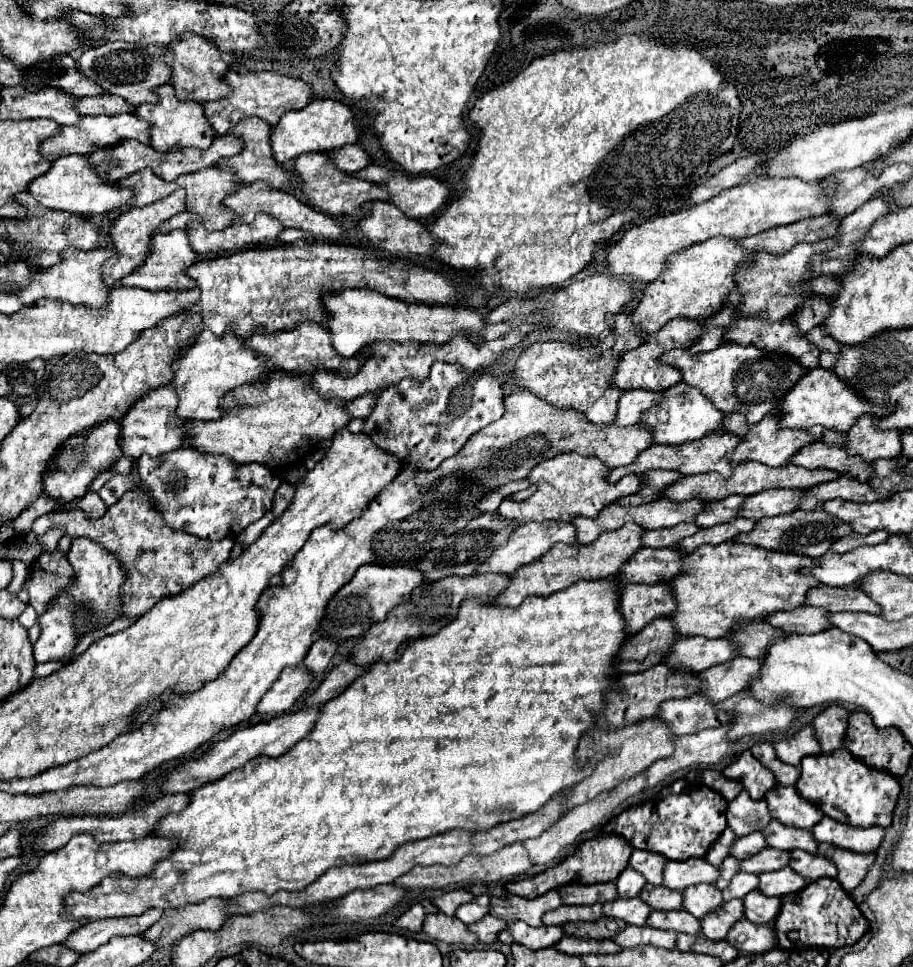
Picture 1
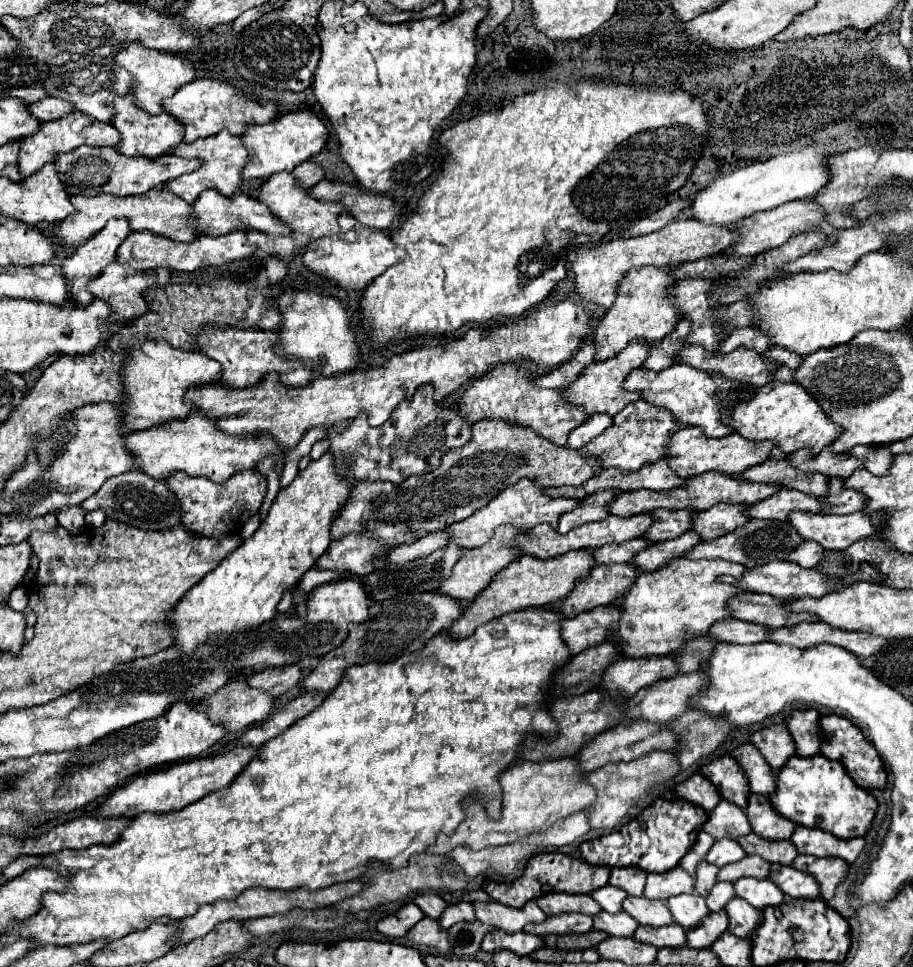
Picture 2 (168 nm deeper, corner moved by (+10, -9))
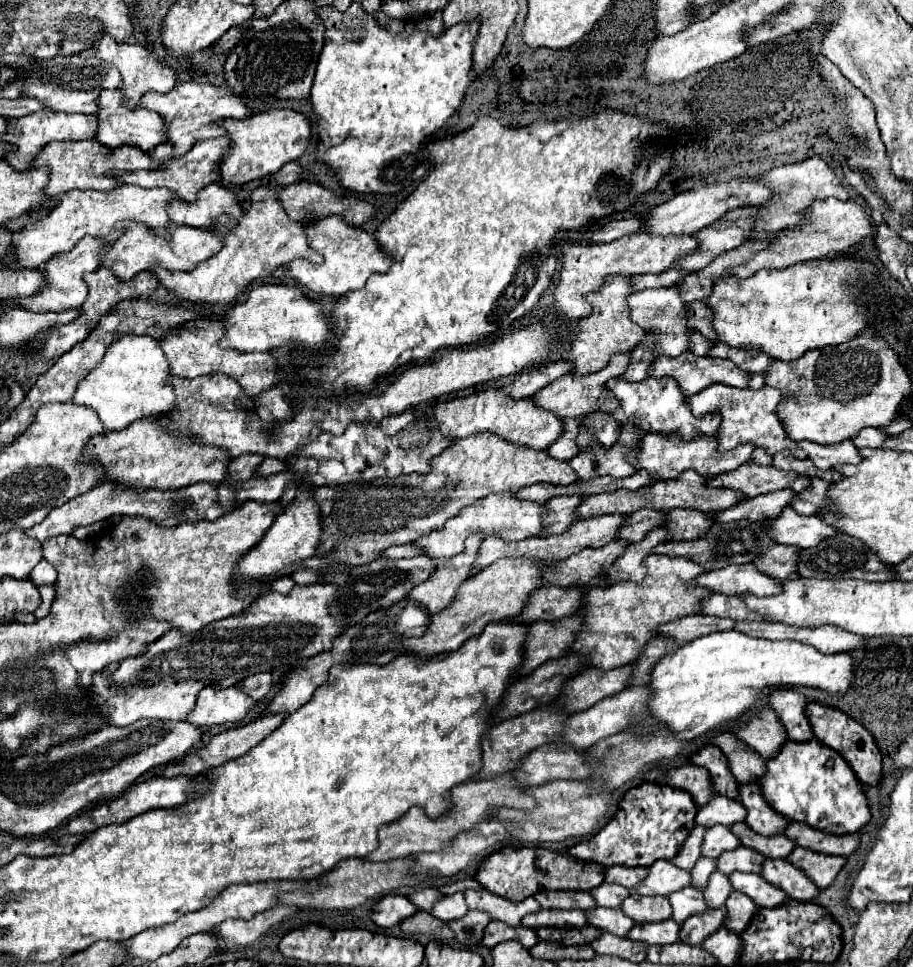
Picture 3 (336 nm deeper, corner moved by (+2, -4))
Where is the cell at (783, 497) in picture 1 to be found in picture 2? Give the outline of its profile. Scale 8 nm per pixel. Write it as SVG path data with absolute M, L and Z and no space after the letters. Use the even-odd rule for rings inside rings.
M715 504L713 508L699 512L693 518L693 530L703 540L713 540L719 536L725 536L727 532L733 532L733 528L739 528L747 524L747 504Z

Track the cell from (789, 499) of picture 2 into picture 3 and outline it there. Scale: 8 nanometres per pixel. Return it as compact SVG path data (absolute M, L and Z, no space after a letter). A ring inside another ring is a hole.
M781 489L781 491L759 495L753 499L743 499L737 505L733 505L731 509L715 513L713 521L715 523L731 523L731 521L741 521L741 519L749 519L749 521L773 519L775 515L779 515L783 511L783 507L793 497L795 497L795 493L791 489Z

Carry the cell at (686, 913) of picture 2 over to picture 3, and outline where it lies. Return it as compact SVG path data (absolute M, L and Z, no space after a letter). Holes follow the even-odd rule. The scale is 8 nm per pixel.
M683 887L681 891L671 893L667 899L673 909L671 919L675 919L677 923L683 923L687 917L691 917L695 913L703 913L707 909L703 893L693 887Z

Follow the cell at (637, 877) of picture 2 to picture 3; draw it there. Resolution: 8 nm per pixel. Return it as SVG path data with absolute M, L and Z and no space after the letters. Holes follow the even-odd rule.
M607 867L605 869L605 883L617 883L627 889L633 889L647 877L647 867Z

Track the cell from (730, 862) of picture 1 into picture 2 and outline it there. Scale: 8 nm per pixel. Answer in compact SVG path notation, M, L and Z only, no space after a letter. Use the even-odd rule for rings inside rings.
M699 864L697 874L695 874L695 890L699 896L707 896L707 892L711 892L713 884L717 882L717 872L719 868L715 864Z

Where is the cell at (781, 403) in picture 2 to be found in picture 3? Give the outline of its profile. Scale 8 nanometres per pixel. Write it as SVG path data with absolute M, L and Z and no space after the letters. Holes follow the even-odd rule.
M717 383L717 385L711 385L711 387L691 395L689 399L691 399L691 411L695 411L695 415L707 415L707 411L719 411L721 425L719 425L719 433L715 435L717 451L735 449L739 443L751 443L755 447L763 447L771 455L777 451L789 449L793 453L793 457L797 457L797 459L807 457L797 447L797 443L785 435L785 429L775 413L777 403L781 401L781 393L777 389L763 387L763 389L751 391L751 389L735 389L735 387Z

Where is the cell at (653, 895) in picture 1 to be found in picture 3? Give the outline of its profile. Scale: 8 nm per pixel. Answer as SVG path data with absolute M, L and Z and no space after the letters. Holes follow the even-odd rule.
M631 891L631 895L621 903L621 911L635 923L665 921L671 917L671 905L667 897L643 897Z

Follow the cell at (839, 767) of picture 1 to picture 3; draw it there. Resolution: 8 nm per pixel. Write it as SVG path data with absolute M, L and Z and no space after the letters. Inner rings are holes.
M787 739L779 753L767 761L765 775L757 781L765 801L789 821L807 823L825 833L845 835L857 833L869 819L869 807L863 793L863 787L847 761L833 751L831 747L811 739L807 743L795 743ZM827 759L835 761L833 769L827 769Z

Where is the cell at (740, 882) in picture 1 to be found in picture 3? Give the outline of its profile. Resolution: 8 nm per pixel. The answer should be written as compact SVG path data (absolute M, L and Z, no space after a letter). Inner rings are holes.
M715 871L711 873L711 879L707 883L707 889L703 889L703 897L707 899L707 905L711 909L717 909L717 907L723 907L725 905L725 899L729 897L731 893L731 883L729 883L729 877Z

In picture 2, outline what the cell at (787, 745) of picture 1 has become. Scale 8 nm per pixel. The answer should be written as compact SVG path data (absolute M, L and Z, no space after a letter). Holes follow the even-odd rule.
M783 724L763 728L751 736L751 742L757 744L759 752L773 770L781 770L785 762L795 754L795 742Z

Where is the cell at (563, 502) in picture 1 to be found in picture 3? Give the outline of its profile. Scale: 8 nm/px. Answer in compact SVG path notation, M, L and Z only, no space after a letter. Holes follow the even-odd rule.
M513 493L487 495L487 499L481 499L479 503L473 503L471 507L465 507L455 519L449 519L439 531L431 531L431 535L421 535L413 543L417 547L421 547L423 555L427 555L427 557L433 557L433 559L453 557L459 551L463 551L463 541L469 535L477 535L477 533L481 533L483 537L499 535L501 539L507 539L507 543L509 541L527 539L531 535L539 535L543 531L543 527L541 527L541 515L545 515L545 513L547 513L545 505L515 499Z

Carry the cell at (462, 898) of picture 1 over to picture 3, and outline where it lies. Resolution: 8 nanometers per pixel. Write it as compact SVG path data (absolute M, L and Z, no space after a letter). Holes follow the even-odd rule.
M425 887L425 889L421 889L421 891L415 891L415 893L407 895L407 899L409 899L415 907L425 909L425 911L431 911L433 905L435 905L435 901L439 901L439 895L441 895L441 893L439 893L437 889Z

